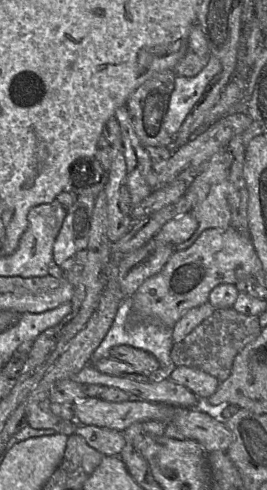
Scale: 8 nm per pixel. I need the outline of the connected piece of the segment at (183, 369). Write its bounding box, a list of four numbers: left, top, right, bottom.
[168,366,220,401]

